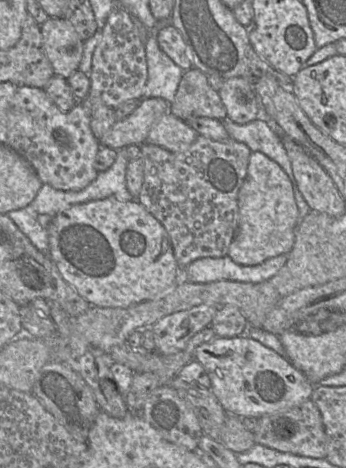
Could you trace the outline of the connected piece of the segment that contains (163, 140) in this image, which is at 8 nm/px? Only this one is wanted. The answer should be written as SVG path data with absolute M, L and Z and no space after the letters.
M168 111L150 129L146 143L158 145L171 152L182 152L189 148L198 135L187 122Z

